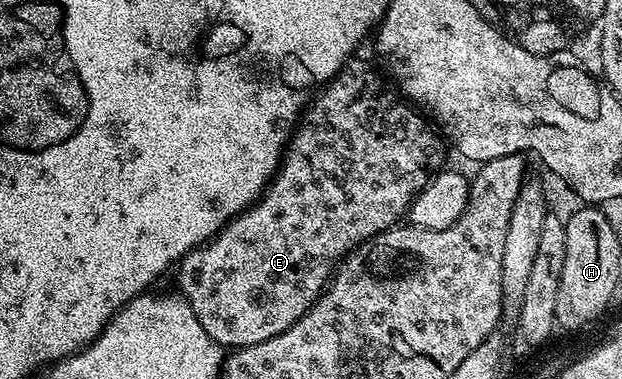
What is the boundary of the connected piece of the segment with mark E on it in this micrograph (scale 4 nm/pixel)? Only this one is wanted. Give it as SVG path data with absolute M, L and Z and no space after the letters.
M359 59L348 60L339 75L322 85L307 107L303 109L303 115L299 117L298 125L292 132L291 139L287 141L287 151L283 153L283 159L279 161L279 167L275 169L270 184L264 188L263 195L251 207L240 212L234 220L229 220L212 240L195 248L177 265L180 288L178 291L183 299L189 302L189 306L193 306L193 314L197 314L197 322L205 326L205 334L209 334L209 338L213 338L213 342L217 342L224 349L234 350L253 346L277 334L285 334L285 330L289 330L293 322L301 319L315 305L317 298L327 287L327 281L331 279L339 261L348 252L355 251L359 245L368 243L380 236L382 232L388 232L389 229L396 227L402 221L399 219L402 216L404 219L410 213L413 198L427 185L433 170L444 167L444 137L432 127L428 117L422 111L412 107L386 79L383 81L365 61Z

